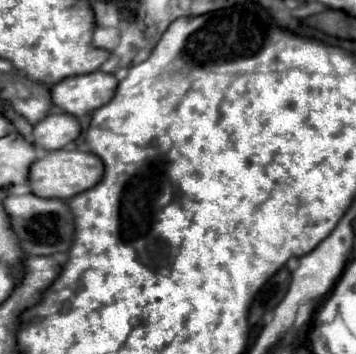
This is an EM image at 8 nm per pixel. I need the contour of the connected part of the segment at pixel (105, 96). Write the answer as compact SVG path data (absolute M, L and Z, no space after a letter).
M96 70L82 76L70 76L60 80L52 88L52 102L62 112L84 116L102 104L110 102L116 92L118 80L114 74Z

